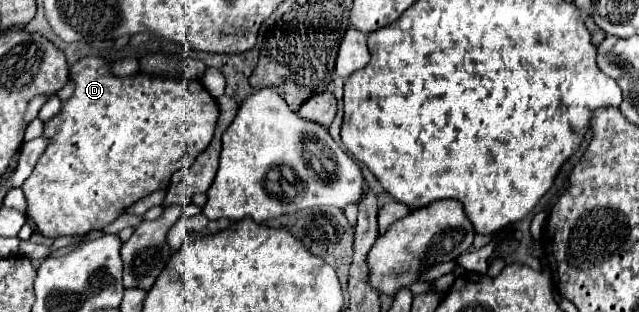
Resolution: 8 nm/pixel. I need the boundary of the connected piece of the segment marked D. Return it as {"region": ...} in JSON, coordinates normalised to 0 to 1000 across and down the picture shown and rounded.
{"region":[[[128,183],[110,215],[116,266],[113,311],[100,330],[91,369],[69,394],[75,471],[59,510],[50,561],[34,587],[41,631],[41,689],[56,715],[69,760],[135,753],[175,715],[191,670],[222,631],[260,606],[272,548],[294,535],[310,490],[332,452],[341,337],[322,298],[313,253],[260,247],[216,228],[200,247],[175,234],[175,196],[166,183]]]}

